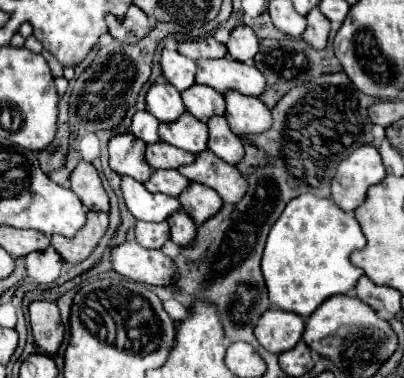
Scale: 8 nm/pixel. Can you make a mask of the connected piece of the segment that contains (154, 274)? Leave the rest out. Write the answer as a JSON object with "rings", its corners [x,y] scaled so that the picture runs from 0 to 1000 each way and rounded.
{"rings":[[[312,635],[307,646],[277,656],[272,698],[292,725],[376,757],[426,751],[436,730],[431,693],[401,661],[351,656],[332,635]]]}

